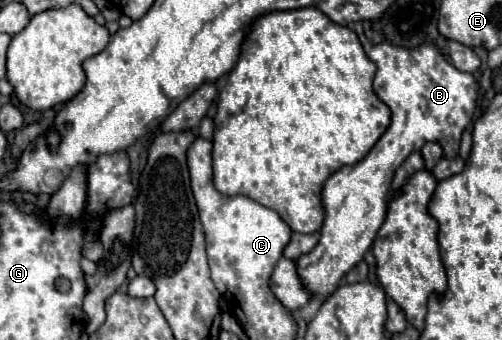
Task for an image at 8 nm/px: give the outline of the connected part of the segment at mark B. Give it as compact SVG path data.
M381 42L371 48L369 58L377 66L373 84L375 94L391 108L391 126L363 160L333 172L325 182L325 224L321 240L309 254L297 260L297 270L305 288L319 298L327 298L337 288L337 282L363 260L373 244L387 214L393 174L403 160L411 152L421 150L425 142L437 142L445 158L455 158L459 154L461 134L471 124L477 106L479 84L475 76L457 70L435 44L401 48Z

